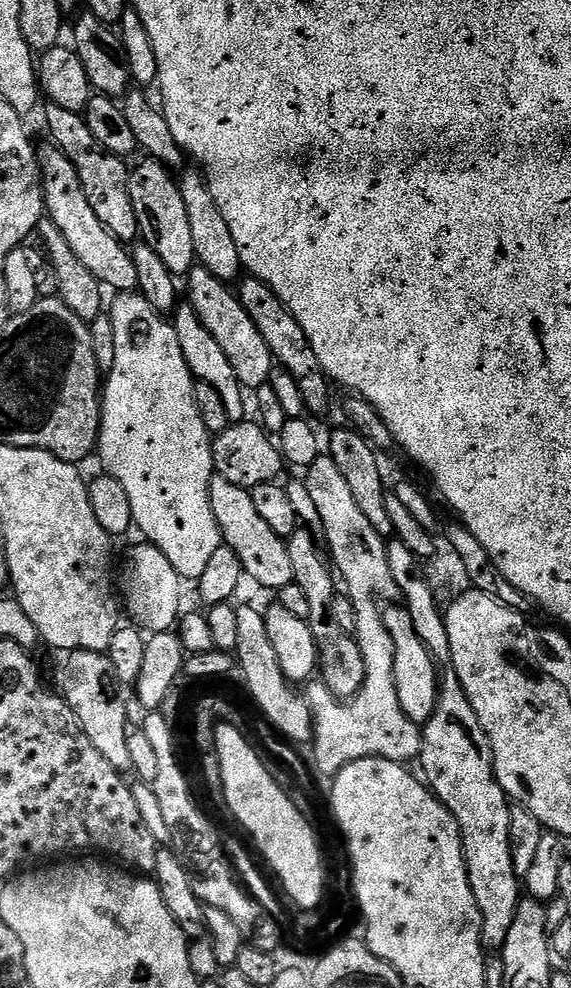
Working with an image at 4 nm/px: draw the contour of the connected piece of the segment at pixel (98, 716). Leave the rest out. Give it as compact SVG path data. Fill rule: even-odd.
M74 650L63 657L56 672L56 684L61 696L74 710L86 738L94 742L98 754L124 774L132 767L130 753L126 751L126 729L130 723L128 708L116 697L118 681L112 674L112 663L108 655L94 650Z

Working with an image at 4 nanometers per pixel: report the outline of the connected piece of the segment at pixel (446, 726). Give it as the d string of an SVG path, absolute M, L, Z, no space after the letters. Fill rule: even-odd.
M444 695L437 699L436 709L432 711L431 718L424 721L420 736L418 763L420 762L420 768L424 771L423 779L430 791L448 807L450 814L455 816L460 827L470 890L474 894L474 902L480 911L480 942L485 949L499 949L506 942L506 934L510 934L512 916L516 913L516 905L522 899L522 884L512 861L512 835L510 834L512 808L502 786L496 781L496 771L492 765L492 747L470 702L463 698L451 700Z

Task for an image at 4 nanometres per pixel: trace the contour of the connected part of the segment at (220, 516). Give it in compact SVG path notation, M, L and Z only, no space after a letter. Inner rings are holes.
M213 475L208 493L223 543L238 556L238 562L244 567L245 577L273 590L279 590L293 583L292 563L285 537L274 534L274 530L266 526L262 514L258 514L258 510L254 507L251 491L242 486L234 486L234 482L226 482L226 478Z

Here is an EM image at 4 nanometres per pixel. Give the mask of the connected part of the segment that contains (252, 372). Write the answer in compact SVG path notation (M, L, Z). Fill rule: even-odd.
M199 266L193 267L188 273L186 283L188 283L187 303L191 304L202 326L210 330L214 342L222 346L222 354L230 358L230 366L234 366L236 381L240 383L241 388L255 390L269 383L272 378L274 357L270 354L270 346L266 346L262 334L258 334L258 326L250 322L250 314L246 314L246 310L240 305L239 295L233 289L231 292L228 289L231 287L225 281L214 278L210 270Z

